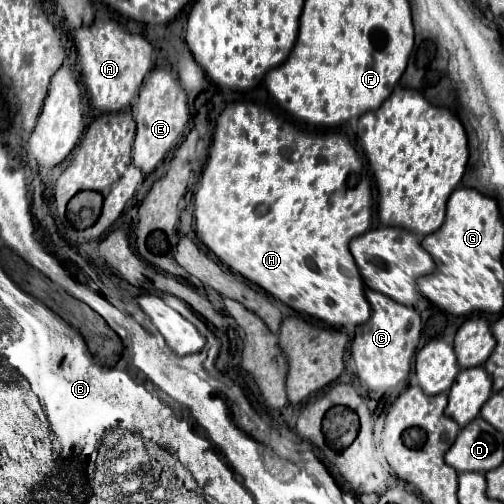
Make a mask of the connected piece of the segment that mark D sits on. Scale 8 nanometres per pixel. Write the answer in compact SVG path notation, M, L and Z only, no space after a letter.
M477 417L459 431L455 443L445 453L445 461L459 473L491 471L503 463L503 435Z

